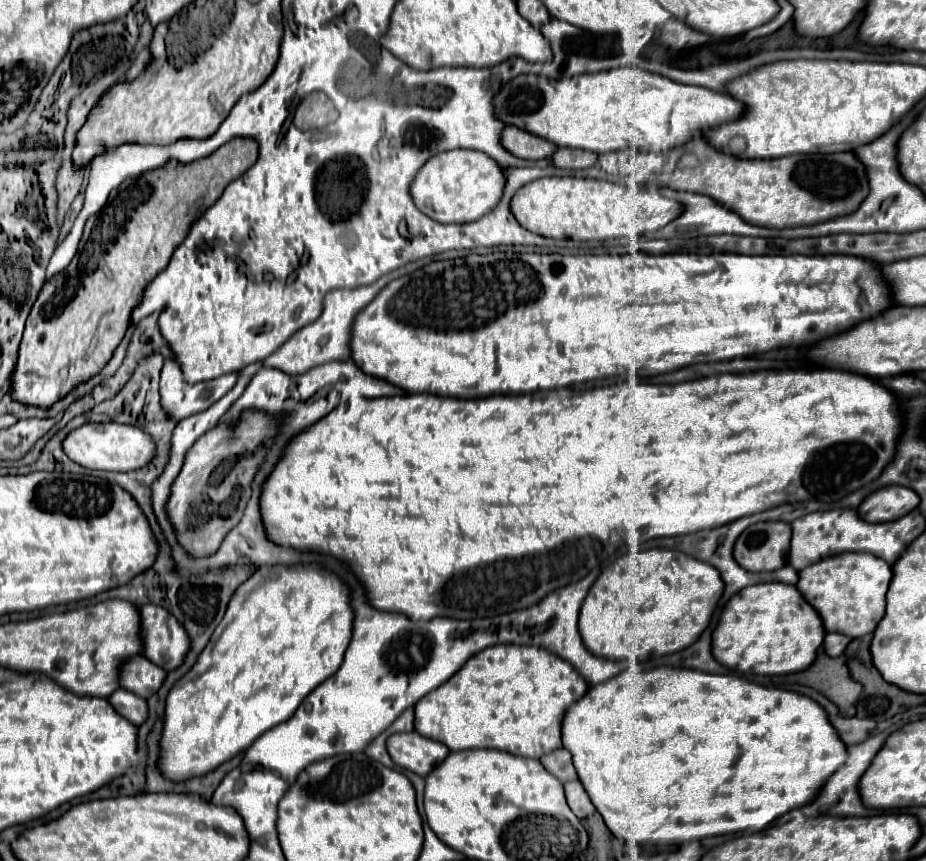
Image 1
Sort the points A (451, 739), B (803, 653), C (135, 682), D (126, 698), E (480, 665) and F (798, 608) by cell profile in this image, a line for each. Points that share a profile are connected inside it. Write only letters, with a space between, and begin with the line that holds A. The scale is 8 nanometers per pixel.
A E
B F
C
D

